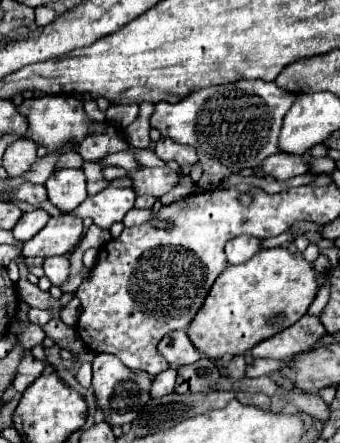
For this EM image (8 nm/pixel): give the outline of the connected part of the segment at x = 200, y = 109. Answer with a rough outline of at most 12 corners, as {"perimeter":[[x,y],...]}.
{"perimeter":[[259,79],[155,103],[203,191],[279,153],[295,95]]}

